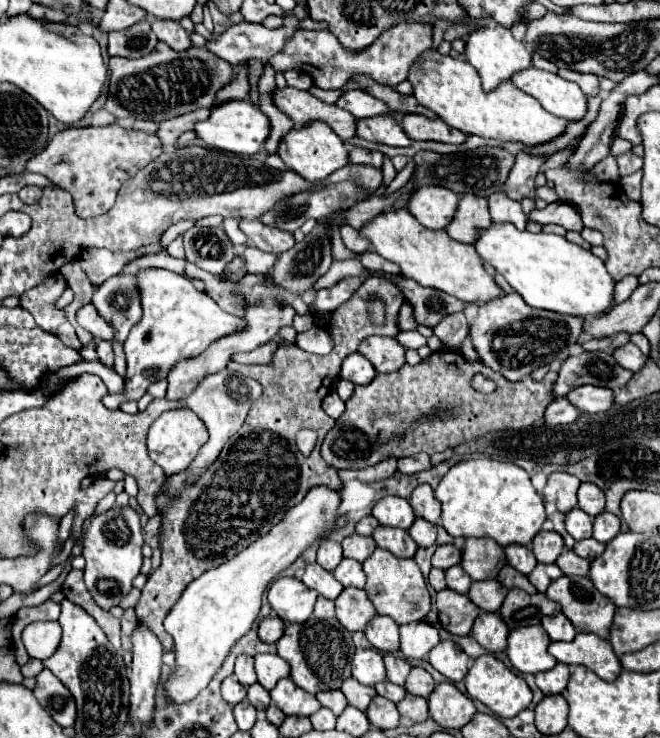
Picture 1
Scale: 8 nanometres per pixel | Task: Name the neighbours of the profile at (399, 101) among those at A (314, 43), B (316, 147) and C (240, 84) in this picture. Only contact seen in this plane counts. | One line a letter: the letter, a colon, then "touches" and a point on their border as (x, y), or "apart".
A: touches (373, 80)
B: apart
C: apart

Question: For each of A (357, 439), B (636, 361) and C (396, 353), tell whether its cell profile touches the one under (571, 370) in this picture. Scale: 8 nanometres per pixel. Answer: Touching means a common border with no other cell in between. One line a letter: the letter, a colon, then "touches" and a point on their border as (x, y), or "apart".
A: touches (553, 385)
B: touches (619, 363)
C: apart

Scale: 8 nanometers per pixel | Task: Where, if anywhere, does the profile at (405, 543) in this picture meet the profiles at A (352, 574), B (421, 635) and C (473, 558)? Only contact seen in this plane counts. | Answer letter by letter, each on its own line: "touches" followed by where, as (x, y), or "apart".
A: apart
B: apart
C: apart

